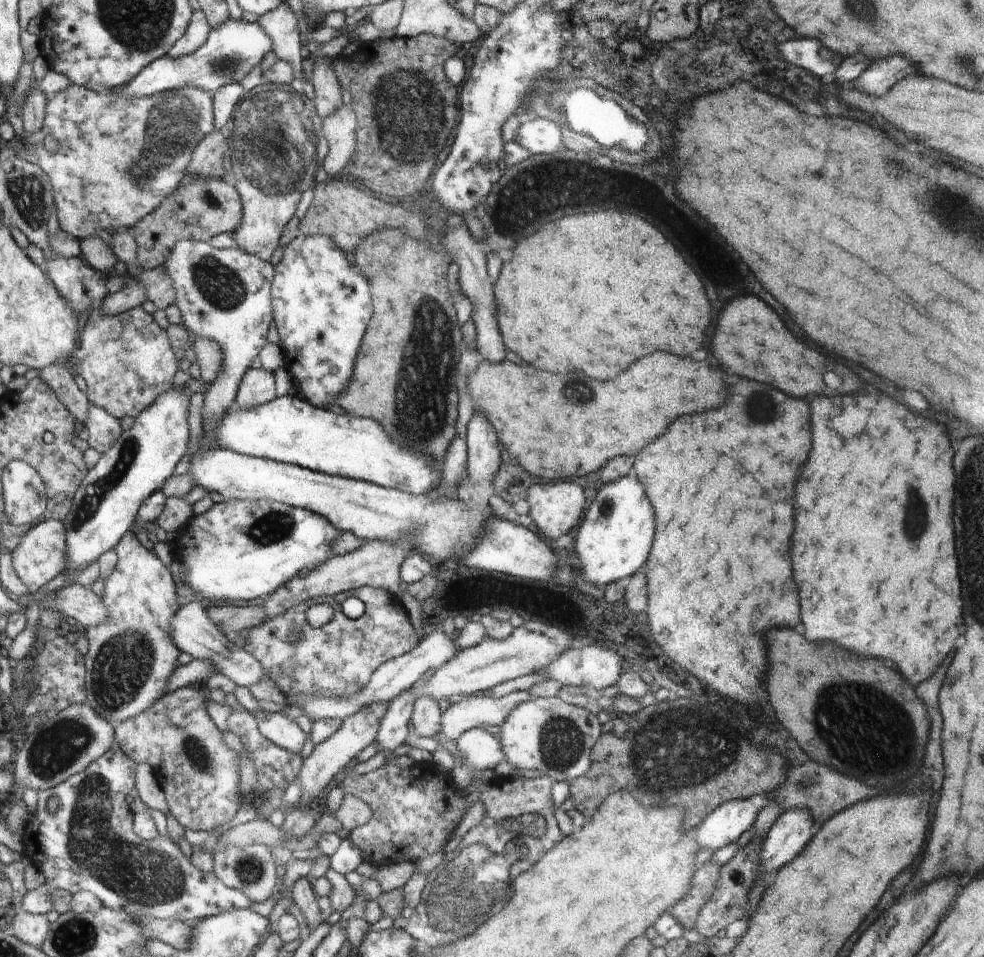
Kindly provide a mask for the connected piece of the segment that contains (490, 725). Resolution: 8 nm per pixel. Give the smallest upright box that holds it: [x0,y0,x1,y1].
[441,691,538,741]

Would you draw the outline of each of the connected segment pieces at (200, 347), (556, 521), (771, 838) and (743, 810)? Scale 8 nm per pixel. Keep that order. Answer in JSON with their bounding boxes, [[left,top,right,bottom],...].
[[191,337,226,386],[528,481,584,539],[761,809,818,872],[694,799,760,851]]

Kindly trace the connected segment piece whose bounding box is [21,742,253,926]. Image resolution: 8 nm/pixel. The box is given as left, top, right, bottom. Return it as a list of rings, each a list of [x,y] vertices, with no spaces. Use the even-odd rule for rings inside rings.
[[[116,742],[102,754],[101,758],[88,764],[78,772],[53,788],[37,794],[37,808],[24,826],[22,834],[22,855],[46,877],[48,890],[64,890],[74,895],[77,891],[93,893],[103,907],[124,910],[132,916],[150,916],[154,919],[182,920],[188,926],[198,923],[208,916],[226,910],[248,909],[253,903],[240,890],[228,888],[213,873],[198,870],[191,858],[184,855],[178,844],[166,836],[156,840],[142,840],[133,832],[132,816],[126,796],[134,788],[136,763],[124,754]],[[49,798],[58,798],[55,813],[47,809]]]

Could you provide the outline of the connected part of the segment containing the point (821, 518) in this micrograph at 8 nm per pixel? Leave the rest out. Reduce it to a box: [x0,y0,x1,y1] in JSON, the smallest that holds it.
[792,392,962,686]

